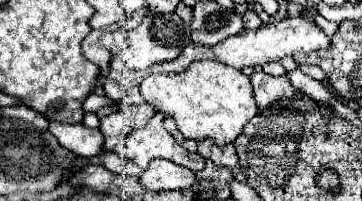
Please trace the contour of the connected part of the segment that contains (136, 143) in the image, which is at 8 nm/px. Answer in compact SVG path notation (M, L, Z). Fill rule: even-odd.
M155 113L149 123L137 131L131 131L125 139L123 147L119 147L119 153L139 165L141 169L147 169L151 159L169 159L177 165L185 165L191 171L201 171L205 165L205 159L201 159L199 153L191 153L185 147L181 147L175 137L165 129L163 125L165 115Z

